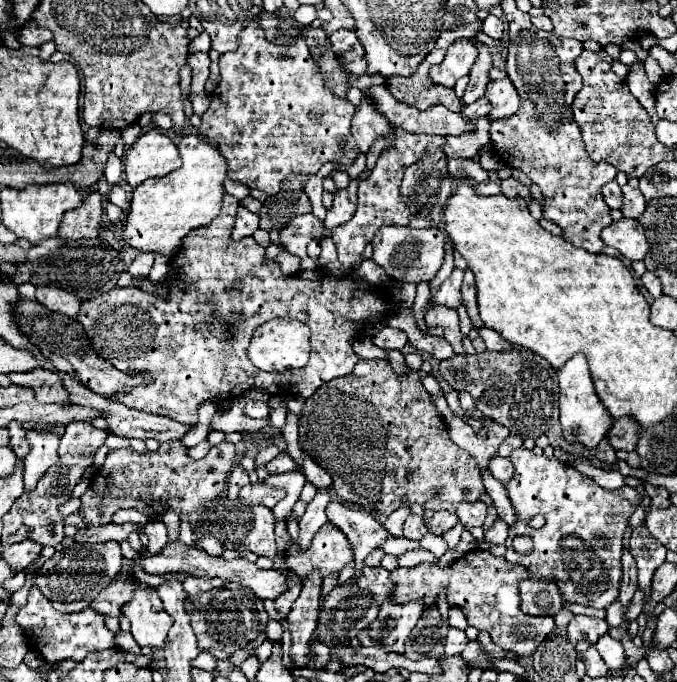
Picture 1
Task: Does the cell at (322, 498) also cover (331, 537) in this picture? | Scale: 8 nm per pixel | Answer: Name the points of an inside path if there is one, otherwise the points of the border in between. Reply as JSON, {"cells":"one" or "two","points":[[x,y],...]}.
{"cells":"two","points":[[298,519],[298,547],[301,547],[303,550],[306,550],[312,544],[312,539],[319,531],[319,528],[323,524],[328,523]]}

